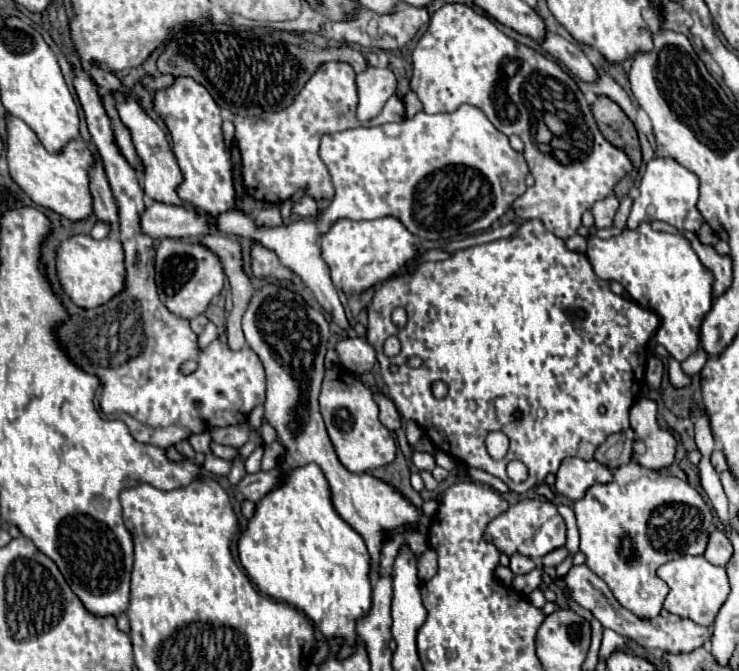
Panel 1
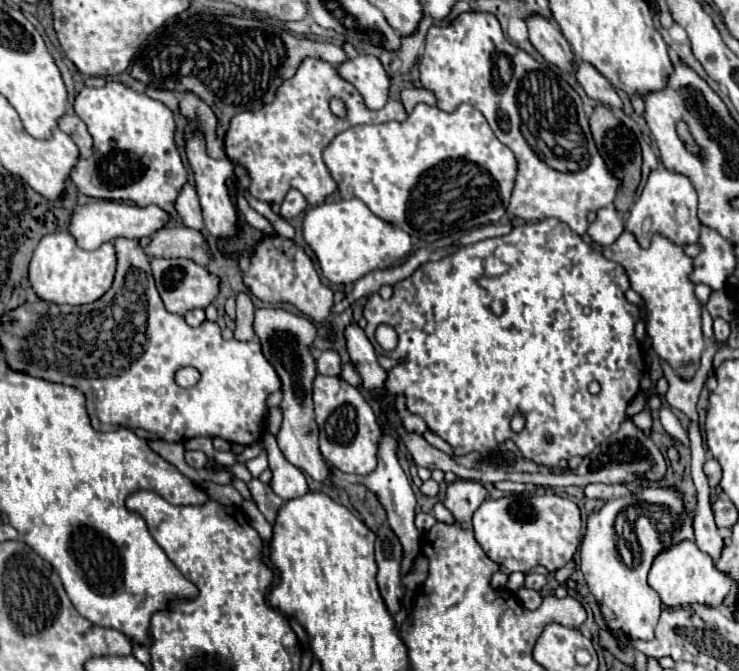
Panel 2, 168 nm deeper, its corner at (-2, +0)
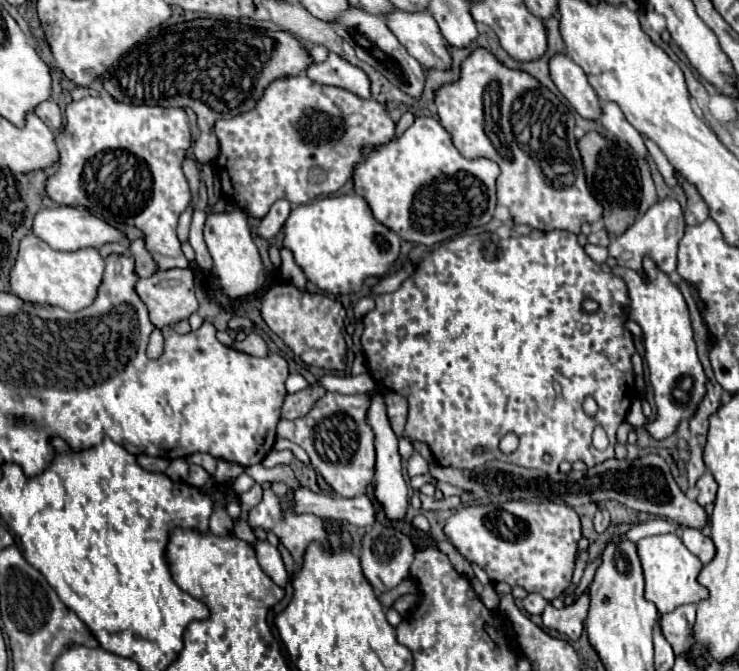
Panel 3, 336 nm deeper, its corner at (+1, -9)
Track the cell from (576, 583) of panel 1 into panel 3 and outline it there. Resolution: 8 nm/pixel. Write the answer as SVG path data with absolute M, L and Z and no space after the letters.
M682 605L662 615L662 633L670 641L676 655L692 647L692 623L688 615L696 615L696 605Z

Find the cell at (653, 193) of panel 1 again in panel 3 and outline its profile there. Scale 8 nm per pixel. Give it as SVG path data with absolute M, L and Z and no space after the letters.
M664 199L664 201L658 201L656 205L652 205L646 215L642 219L638 219L624 235L612 239L610 247L608 247L608 255L616 259L618 265L622 267L628 267L628 269L634 269L638 271L644 279L644 267L642 267L642 261L644 257L650 257L656 267L660 271L664 271L666 275L670 275L672 271L676 271L676 255L678 255L678 241L680 237L684 235L684 213L678 205L676 199Z

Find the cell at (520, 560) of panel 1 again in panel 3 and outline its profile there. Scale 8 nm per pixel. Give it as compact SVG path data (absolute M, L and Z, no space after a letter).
M530 593L524 601L522 601L524 609L530 613L530 615L540 615L544 611L544 607L548 605L548 601L544 601L544 597L536 595L536 593Z

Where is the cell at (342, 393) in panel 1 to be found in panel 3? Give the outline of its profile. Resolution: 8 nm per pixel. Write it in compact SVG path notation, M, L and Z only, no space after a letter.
M326 393L316 405L310 409L306 417L300 419L280 419L278 437L290 439L300 445L318 475L330 485L334 495L344 499L354 499L364 495L368 485L374 479L376 471L376 451L374 451L374 433L366 421L366 413L372 401L372 393L362 395L342 395L342 393Z

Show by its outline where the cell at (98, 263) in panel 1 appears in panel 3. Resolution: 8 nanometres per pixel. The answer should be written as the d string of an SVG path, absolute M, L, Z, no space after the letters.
M26 235L20 241L16 261L10 269L10 291L30 303L48 303L68 311L76 311L92 303L102 273L104 259L94 247L84 247L78 251L54 251L48 243L40 241L38 237Z

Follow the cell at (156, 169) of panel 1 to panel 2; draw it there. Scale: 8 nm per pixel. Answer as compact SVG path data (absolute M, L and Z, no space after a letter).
M185 184L175 200L175 210L181 216L181 222L187 228L195 228L201 230L203 228L203 218L201 218L201 206L199 206L199 198L197 192L191 184Z

